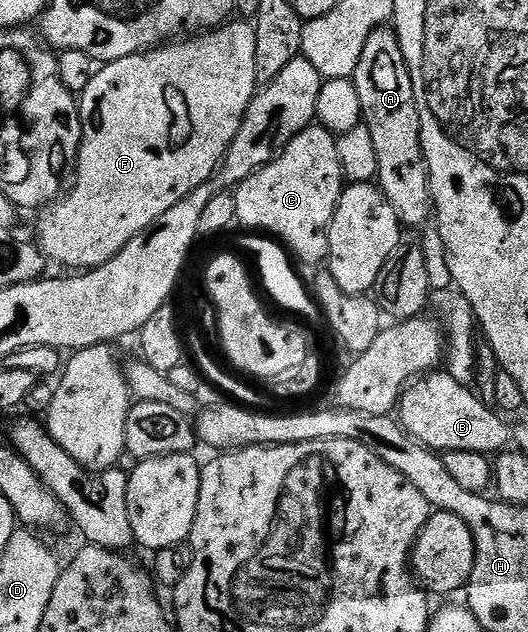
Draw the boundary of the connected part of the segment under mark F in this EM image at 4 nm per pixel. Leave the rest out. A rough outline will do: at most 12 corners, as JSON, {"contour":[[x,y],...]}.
{"contour":[[236,21],[97,69],[34,238],[106,264],[219,170],[258,93]]}

